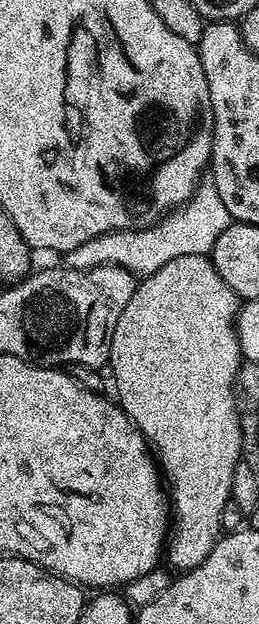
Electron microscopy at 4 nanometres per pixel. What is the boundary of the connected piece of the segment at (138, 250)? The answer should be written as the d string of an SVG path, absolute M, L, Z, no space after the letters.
M210 177L201 178L190 198L181 206L171 210L158 223L138 231L111 231L105 235L94 237L78 249L63 252L63 266L85 271L95 267L111 265L124 267L137 277L152 275L166 261L174 261L174 257L198 255L211 252L214 241L233 222L232 214L222 205L222 197L218 197L218 189Z

